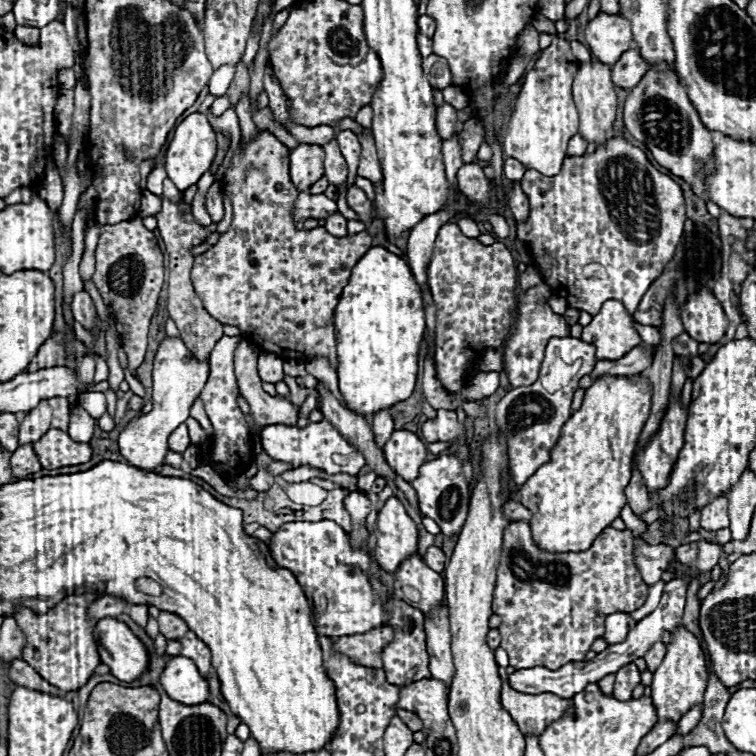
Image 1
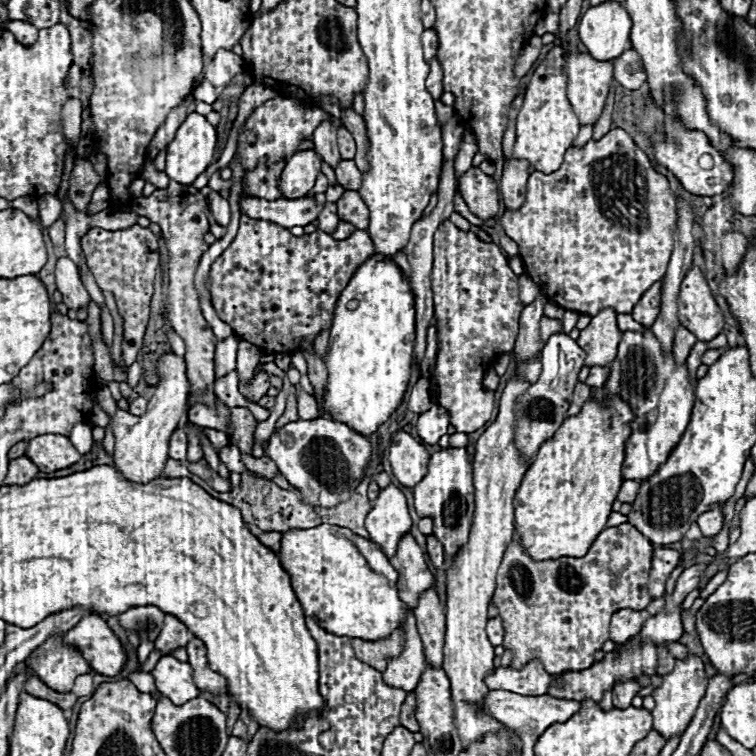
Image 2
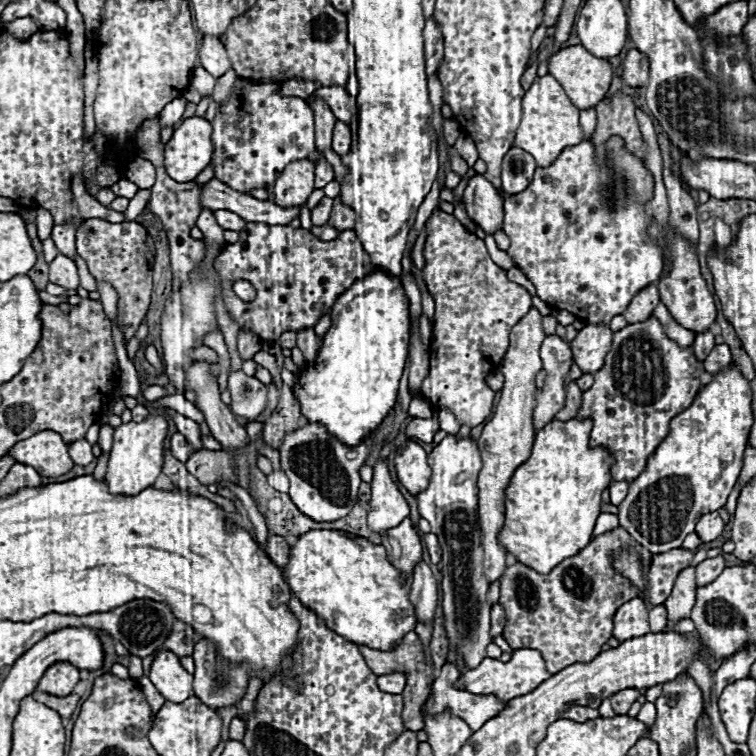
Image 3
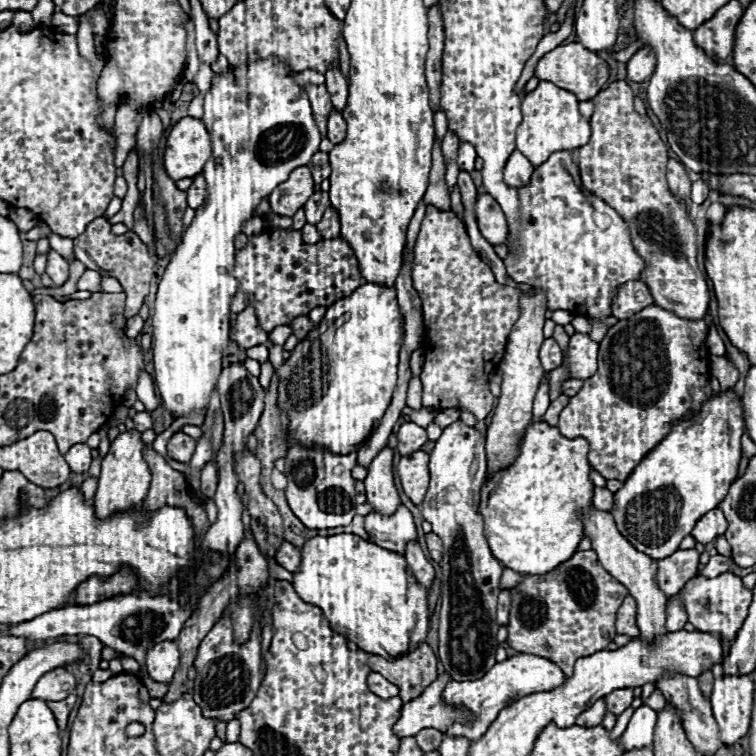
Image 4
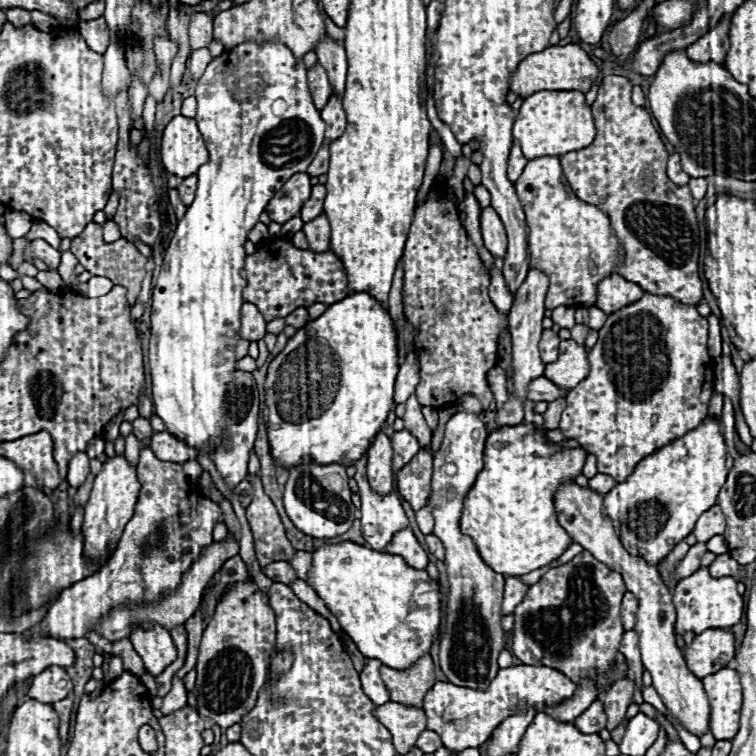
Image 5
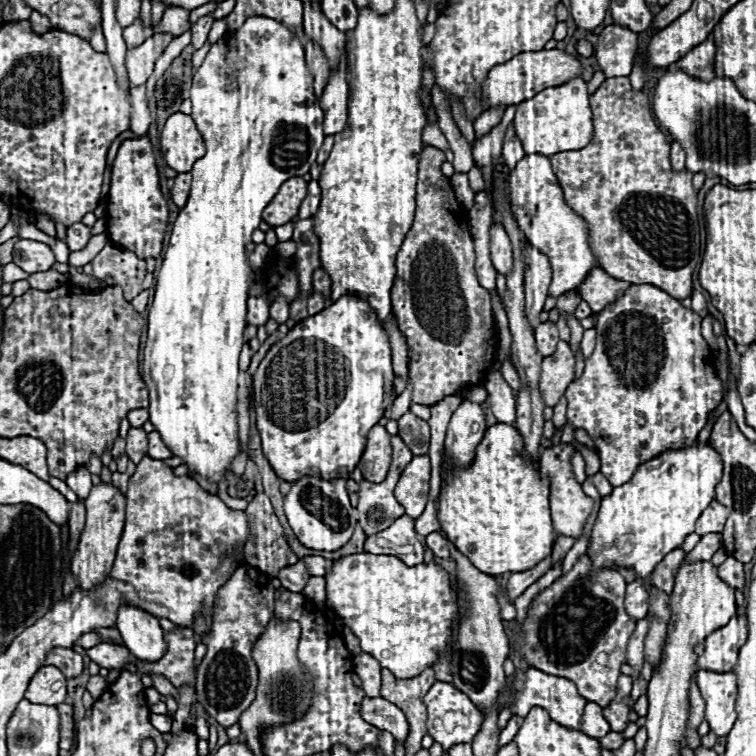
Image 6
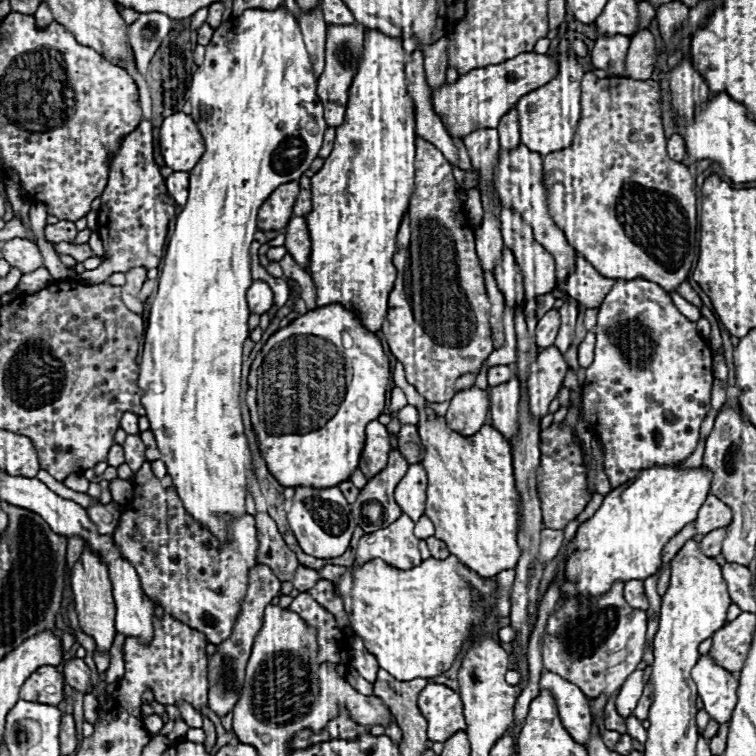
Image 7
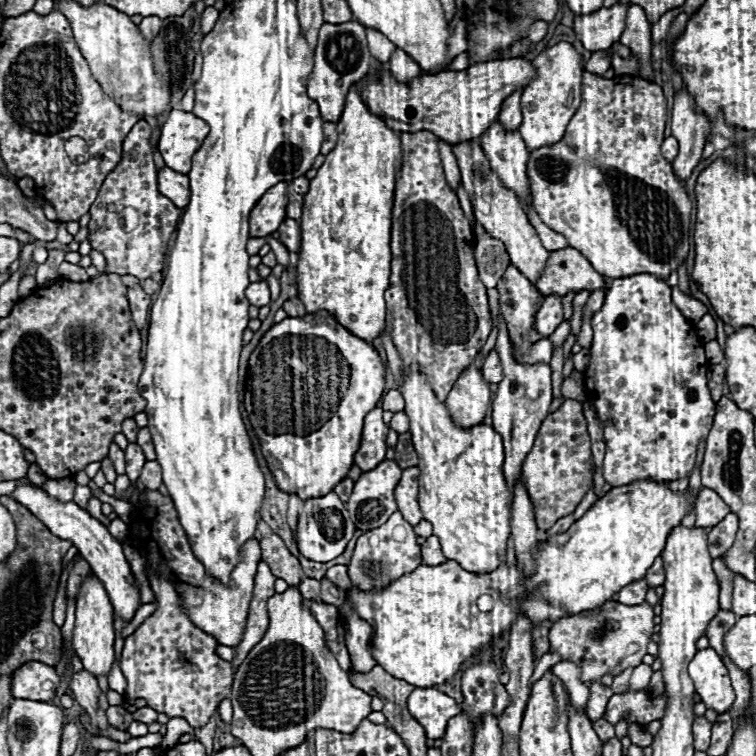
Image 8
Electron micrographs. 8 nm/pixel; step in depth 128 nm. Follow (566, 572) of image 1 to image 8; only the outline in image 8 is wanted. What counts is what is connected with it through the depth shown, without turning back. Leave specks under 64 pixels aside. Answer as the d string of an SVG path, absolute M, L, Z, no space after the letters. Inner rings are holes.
M608 600L600 608L556 620L550 628L550 650L556 650L562 660L576 662L582 668L582 682L590 684L604 674L616 676L630 666L636 668L642 664L652 630L654 612L648 602L642 602L640 606L624 606L616 600Z

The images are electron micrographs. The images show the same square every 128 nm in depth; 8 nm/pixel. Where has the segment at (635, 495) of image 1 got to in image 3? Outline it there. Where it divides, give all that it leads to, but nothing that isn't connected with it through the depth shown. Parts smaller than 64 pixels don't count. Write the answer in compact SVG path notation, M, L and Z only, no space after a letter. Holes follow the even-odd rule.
M612 482L610 484L610 502L620 504L626 498L628 492L628 482Z

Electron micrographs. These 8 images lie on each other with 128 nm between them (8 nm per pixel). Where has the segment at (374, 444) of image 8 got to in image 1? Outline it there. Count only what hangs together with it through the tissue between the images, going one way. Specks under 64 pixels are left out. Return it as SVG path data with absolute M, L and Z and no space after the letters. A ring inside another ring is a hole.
M390 496L378 510L374 536L376 536L374 556L386 572L396 572L406 556L416 554L418 542L416 524L406 514L402 502L396 496Z

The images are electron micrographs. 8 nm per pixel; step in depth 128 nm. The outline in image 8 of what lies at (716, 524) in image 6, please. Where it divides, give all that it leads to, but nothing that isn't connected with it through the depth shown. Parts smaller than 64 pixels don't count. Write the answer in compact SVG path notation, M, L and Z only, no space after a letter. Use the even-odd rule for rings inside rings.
M702 488L696 498L696 526L698 528L712 528L730 512L724 500L710 488Z

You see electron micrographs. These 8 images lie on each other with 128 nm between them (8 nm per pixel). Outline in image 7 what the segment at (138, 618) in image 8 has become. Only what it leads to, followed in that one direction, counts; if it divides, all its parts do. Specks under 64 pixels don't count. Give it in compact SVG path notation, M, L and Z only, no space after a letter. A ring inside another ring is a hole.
M117 633L112 647L110 648L111 660L110 665L105 672L106 683L112 684L118 679L120 679L125 672L124 659L122 653L122 646L124 644L126 637L120 633Z

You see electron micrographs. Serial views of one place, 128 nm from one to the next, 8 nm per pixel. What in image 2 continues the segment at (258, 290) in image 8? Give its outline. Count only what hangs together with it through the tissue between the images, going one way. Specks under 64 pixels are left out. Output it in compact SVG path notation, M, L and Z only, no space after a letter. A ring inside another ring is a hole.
M240 340L238 344L238 376L240 380L252 380L254 378L254 370L256 366L260 364L260 356L262 356L262 350L246 340Z

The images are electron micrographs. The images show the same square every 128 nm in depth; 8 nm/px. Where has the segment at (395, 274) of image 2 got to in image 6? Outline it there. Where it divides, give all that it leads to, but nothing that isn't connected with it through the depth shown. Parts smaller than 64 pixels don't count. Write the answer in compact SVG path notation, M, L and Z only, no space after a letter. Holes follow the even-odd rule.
M342 296L322 312L300 320L268 350L252 384L262 450L276 476L286 482L302 476L348 478L366 448L368 430L392 402L392 380L388 336L364 300ZM344 358L350 372L348 388Z

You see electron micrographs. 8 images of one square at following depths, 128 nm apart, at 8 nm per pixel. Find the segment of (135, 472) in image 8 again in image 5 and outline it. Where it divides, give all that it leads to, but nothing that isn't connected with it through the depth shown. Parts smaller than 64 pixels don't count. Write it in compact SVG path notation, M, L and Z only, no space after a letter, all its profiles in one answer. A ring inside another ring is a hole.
M136 418L132 422L132 434L138 438L138 440L146 440L152 436L152 428L150 428L150 422L148 420L142 420L142 418Z

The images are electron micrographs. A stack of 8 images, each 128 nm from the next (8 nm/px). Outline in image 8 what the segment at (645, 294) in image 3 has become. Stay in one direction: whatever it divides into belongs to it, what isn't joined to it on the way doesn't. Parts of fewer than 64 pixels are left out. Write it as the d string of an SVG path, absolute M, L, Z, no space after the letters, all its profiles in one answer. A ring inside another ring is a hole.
M574 248L554 250L546 260L546 268L536 282L544 296L548 294L568 294L570 290L598 290L604 288L604 278L594 272L590 262Z

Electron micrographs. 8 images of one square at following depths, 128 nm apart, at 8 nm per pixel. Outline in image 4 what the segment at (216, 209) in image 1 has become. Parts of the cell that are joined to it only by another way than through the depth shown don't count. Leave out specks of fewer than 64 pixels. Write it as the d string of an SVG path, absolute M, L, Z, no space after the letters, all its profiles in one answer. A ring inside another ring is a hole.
M254 216L254 220L248 220L248 222L244 224L244 228L242 228L242 232L244 232L246 236L262 234L264 230L266 230L266 224L264 224L264 220L262 220L260 216Z

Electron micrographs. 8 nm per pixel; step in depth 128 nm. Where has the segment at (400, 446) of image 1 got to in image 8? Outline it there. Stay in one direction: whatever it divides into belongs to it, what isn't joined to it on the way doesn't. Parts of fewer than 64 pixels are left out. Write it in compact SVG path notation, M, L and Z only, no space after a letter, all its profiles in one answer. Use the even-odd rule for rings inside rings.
M406 468L402 472L398 486L394 488L394 498L396 498L398 510L402 512L404 520L410 522L412 526L422 522L422 512L418 506L418 476L420 476L418 468Z

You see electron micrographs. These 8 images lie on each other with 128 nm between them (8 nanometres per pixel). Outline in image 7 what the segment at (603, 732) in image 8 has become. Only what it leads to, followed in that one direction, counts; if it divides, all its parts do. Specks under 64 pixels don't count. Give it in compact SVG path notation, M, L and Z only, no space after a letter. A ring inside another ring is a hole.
M614 696L608 700L606 708L604 708L604 728L606 730L614 730L621 735L626 734L626 724L624 720L618 716L616 706L614 706Z

